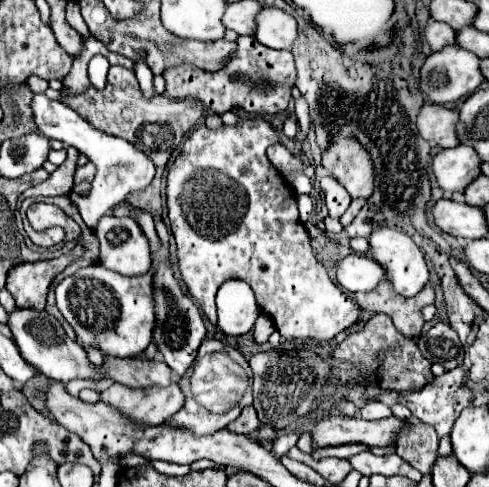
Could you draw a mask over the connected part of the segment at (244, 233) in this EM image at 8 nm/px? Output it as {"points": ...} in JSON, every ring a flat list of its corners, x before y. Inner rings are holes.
{"points":[[243,114,239,126,223,124,211,130,201,124,187,138,167,174,167,208,171,230,177,240,179,274,211,324,217,324,217,288,231,278,239,278,253,288,261,310,271,316,285,340,301,338,325,342,359,320,359,306,329,278,325,266,317,262,309,244,309,234,299,220,297,196,265,156,265,150,277,142,281,142,281,138,267,120,247,114]]}

